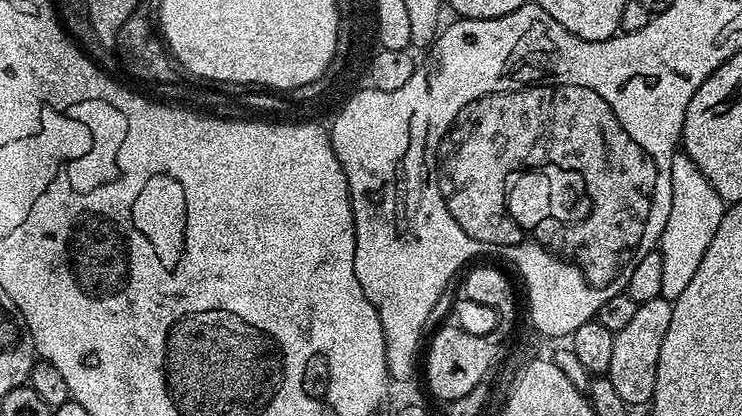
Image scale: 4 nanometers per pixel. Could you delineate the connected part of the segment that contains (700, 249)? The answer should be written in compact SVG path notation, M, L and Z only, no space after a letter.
M678 154L670 166L670 218L660 235L658 250L662 254L662 290L660 296L674 301L686 286L694 279L694 273L702 263L702 254L706 254L706 246L710 246L718 226L722 226L722 218L726 211L724 199L710 186L706 174L694 166L688 156Z

